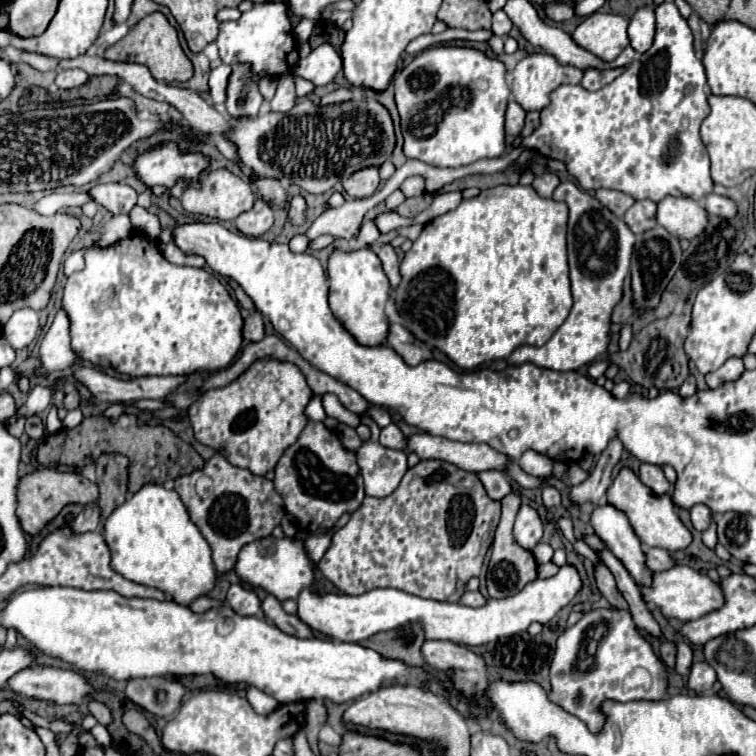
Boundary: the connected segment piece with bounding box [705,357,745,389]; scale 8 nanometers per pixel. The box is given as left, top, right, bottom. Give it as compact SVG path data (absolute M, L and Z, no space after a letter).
M731 357L731 359L727 359L719 369L707 373L707 375L705 375L705 381L707 381L709 387L715 389L715 387L719 387L719 385L723 385L723 383L727 383L727 381L735 381L743 371L745 371L743 359Z

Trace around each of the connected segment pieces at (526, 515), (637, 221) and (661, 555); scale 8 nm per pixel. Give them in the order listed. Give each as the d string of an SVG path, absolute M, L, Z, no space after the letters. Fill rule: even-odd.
M525 503L521 505L521 509L517 513L517 519L515 519L513 533L515 533L515 541L529 551L533 551L533 547L541 541L543 521L531 505L525 505Z
M635 201L635 205L625 213L623 221L629 225L629 229L633 233L643 233L643 231L657 225L655 213L657 213L657 203L653 203L653 201Z
M645 547L643 549L645 553L647 553L647 565L649 565L649 569L653 569L653 571L663 571L663 569L671 569L671 567L675 567L677 563L673 561L673 557L671 557L671 553L667 553L667 549L659 549L659 547Z

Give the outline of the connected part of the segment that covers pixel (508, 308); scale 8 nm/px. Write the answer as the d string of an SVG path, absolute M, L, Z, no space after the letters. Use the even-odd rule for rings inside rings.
M497 185L493 189L481 191L473 199L467 199L467 201L463 199L457 209L435 217L431 223L427 223L423 227L423 233L419 235L419 239L413 241L413 247L405 253L405 257L401 261L401 285L395 291L395 295L391 295L391 297L395 297L397 309L403 317L403 325L417 339L437 347L455 365L459 365L463 369L473 369L489 359L505 359L521 345L537 345L537 347L545 345L551 339L551 335L555 333L555 329L559 329L559 325L567 319L567 313L571 311L571 305L573 305L569 265L567 265L567 241L565 241L567 217L569 217L567 203L541 197L541 195L537 195L537 191L531 185L527 185L527 187L525 185Z

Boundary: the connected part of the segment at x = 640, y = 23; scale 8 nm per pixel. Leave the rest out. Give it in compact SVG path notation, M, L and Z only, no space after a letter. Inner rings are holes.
M655 5L637 9L637 13L631 17L629 39L631 39L631 47L637 53L645 53L653 45L653 35L655 35L653 9L655 9Z

